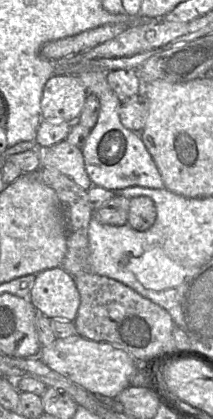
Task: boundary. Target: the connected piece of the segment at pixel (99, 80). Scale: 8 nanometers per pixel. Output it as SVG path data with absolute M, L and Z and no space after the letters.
M93 68L84 70L77 76L89 94L95 95L100 102L98 121L82 148L85 168L92 186L99 186L112 191L132 186L164 188L161 174L144 145L140 132L131 131L121 123L119 109L122 102L107 81L107 71Z

